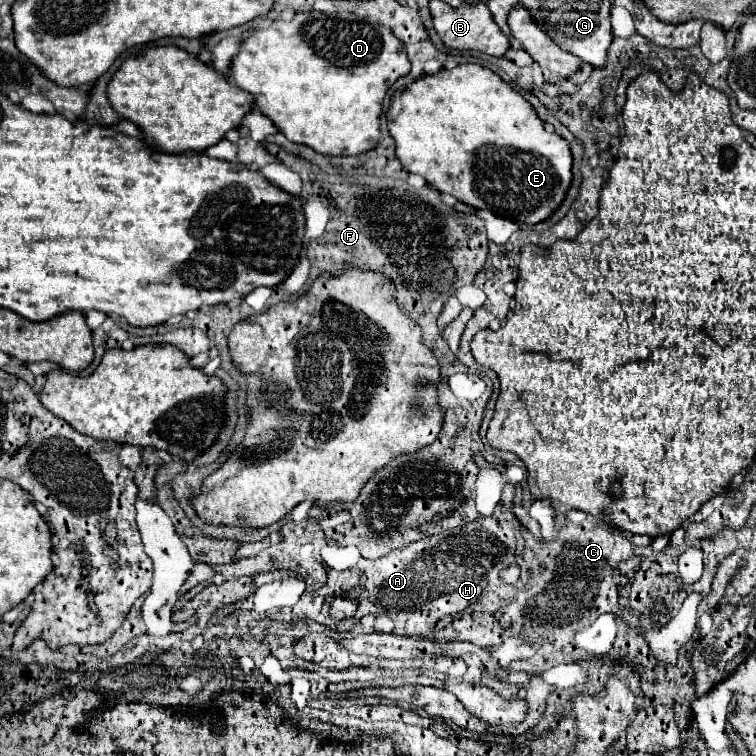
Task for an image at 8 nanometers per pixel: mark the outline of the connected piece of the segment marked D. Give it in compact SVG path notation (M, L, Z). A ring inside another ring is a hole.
M305 11L305 13L297 13L291 21L273 21L267 29L257 29L253 31L247 39L241 41L239 45L239 51L237 55L231 59L231 77L233 77L233 83L237 87L241 87L243 91L251 93L253 99L255 99L255 107L265 115L269 117L277 129L293 143L305 143L309 145L311 149L315 149L317 153L323 153L323 155L359 155L359 153L365 153L367 149L373 149L377 145L377 139L379 139L379 115L381 115L381 101L383 101L383 95L387 93L387 89L395 83L395 79L399 79L401 75L409 73L411 69L411 63L403 51L403 45L401 41L397 41L393 37L393 33L383 27L383 25L373 25L373 23L367 23L363 21L361 17L349 13L349 11L337 11L337 13L317 13L317 11Z

